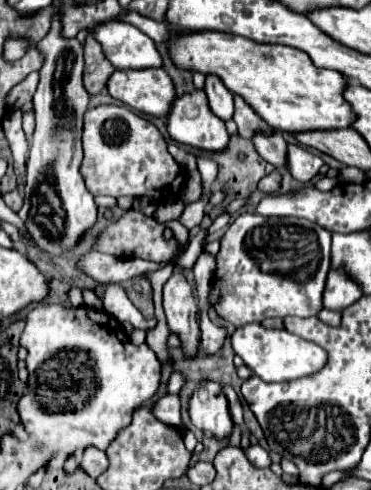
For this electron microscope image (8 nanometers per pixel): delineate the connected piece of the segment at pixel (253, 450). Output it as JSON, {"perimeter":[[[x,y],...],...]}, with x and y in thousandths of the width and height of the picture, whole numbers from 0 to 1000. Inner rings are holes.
{"perimeter":[[[698,906],[674,908],[658,922],[671,941],[698,955],[722,955],[733,945],[725,924]]]}

